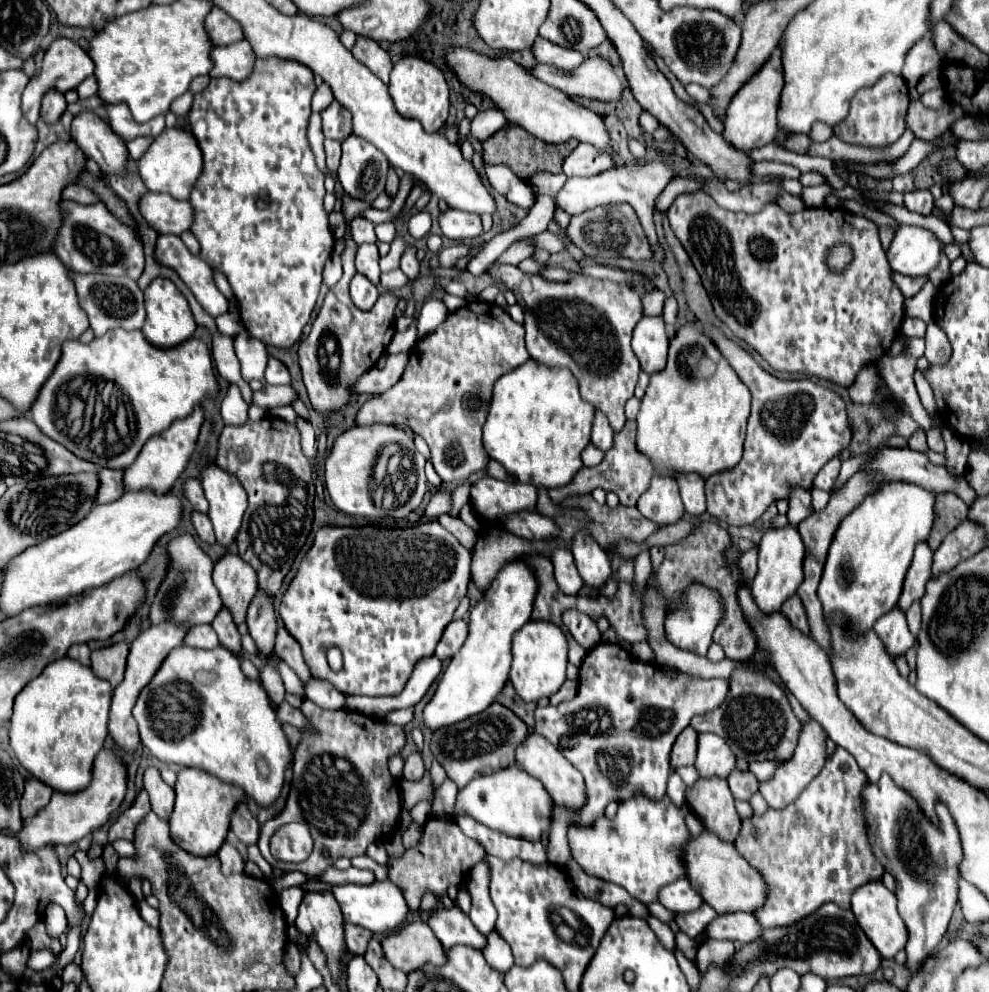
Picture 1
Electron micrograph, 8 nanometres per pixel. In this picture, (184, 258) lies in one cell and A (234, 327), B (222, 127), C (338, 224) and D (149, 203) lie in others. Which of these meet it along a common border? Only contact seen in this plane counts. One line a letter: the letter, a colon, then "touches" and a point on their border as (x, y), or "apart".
A: touches (221, 314)
B: touches (205, 262)
C: apart
D: touches (169, 233)

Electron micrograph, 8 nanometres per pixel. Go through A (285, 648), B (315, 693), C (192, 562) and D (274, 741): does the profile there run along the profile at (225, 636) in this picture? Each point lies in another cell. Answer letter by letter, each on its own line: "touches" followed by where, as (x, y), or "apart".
A: apart
B: apart
C: touches (216, 614)
D: touches (227, 649)

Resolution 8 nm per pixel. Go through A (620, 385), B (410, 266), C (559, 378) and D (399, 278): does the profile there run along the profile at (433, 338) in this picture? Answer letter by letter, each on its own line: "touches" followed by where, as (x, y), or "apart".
A: touches (524, 341)
B: apart
C: touches (490, 405)
D: apart

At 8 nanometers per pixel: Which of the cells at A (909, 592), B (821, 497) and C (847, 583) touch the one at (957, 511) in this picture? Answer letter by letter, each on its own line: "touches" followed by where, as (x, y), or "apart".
A: touches (928, 545)
B: apart
C: touches (933, 517)

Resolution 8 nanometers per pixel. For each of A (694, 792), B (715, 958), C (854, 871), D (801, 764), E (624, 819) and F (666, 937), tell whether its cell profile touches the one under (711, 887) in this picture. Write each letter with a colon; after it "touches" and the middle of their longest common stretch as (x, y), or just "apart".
A: touches (718, 837)
B: apart
C: touches (759, 871)
D: apart
E: touches (684, 856)
F: apart

